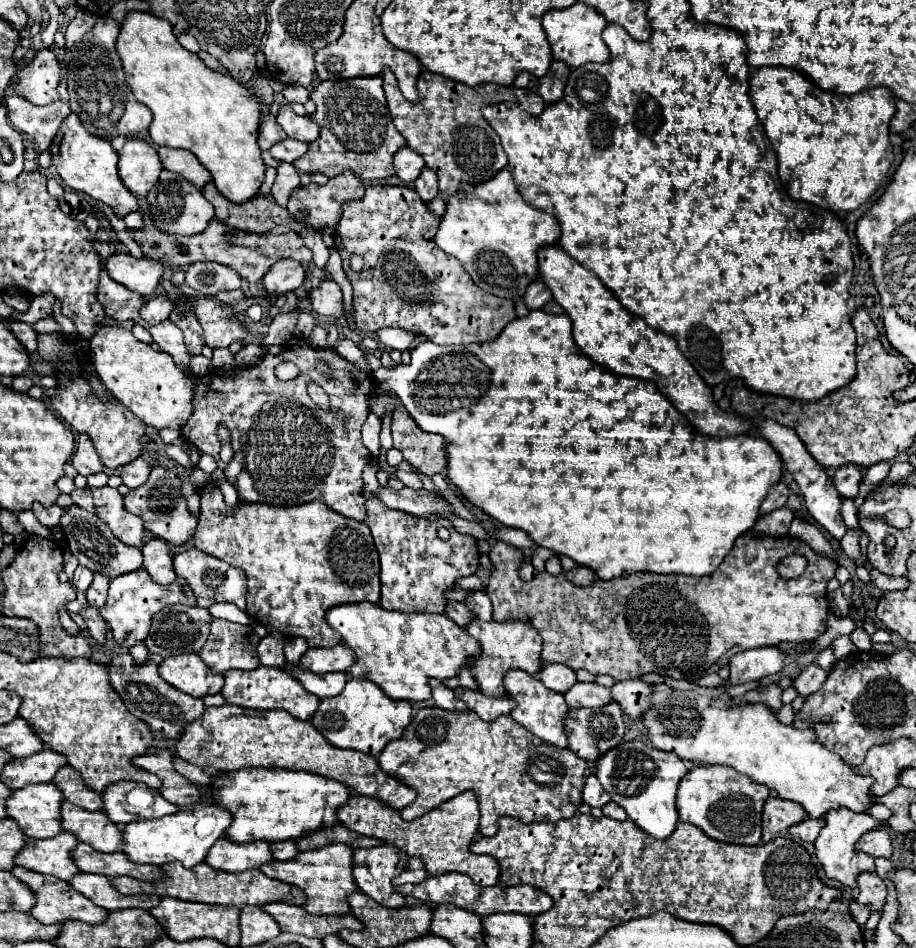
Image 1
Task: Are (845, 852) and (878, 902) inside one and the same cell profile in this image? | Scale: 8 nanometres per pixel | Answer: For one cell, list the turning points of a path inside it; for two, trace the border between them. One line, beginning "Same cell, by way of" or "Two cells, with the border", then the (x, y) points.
Two cells, with the border (855, 899), (858, 897), (859, 894), (856, 882), (858, 874), (860, 874), (860, 872), (865, 871), (875, 871)

